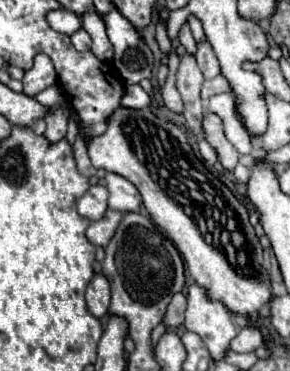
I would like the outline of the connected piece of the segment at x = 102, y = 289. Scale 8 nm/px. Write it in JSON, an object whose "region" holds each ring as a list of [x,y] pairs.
{"region":[[[96,274],[86,290],[86,304],[88,310],[96,316],[102,318],[108,314],[108,306],[110,306],[110,282],[106,280],[104,274]]]}

